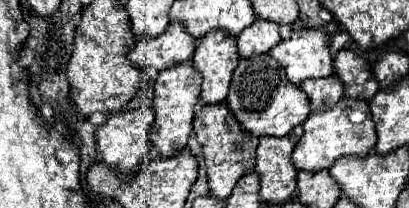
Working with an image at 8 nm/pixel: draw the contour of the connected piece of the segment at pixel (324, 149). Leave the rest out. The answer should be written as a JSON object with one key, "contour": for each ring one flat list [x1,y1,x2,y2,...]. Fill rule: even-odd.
{"contour":[[342,97,334,105,318,107,304,121,302,129,304,129,304,135,300,137,292,153,292,163,296,165,296,169,304,169,304,171,330,169,338,157,370,155,374,153,374,147,376,147,376,127,372,121,369,104,362,99]]}

